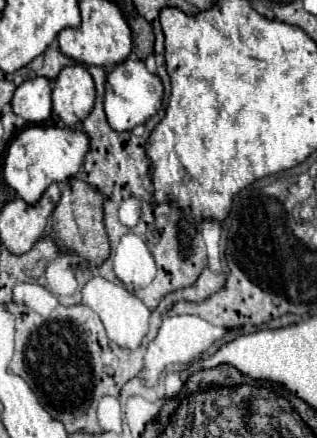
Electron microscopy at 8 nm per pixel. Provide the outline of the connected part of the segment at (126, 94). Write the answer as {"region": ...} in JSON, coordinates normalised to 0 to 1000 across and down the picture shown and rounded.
{"region":[[[407,128],[394,142],[363,146],[331,183],[331,260],[350,292],[369,292],[369,301],[420,297],[432,283],[457,283],[464,269],[476,269],[514,228],[514,192],[508,178],[464,160],[457,142]]]}

